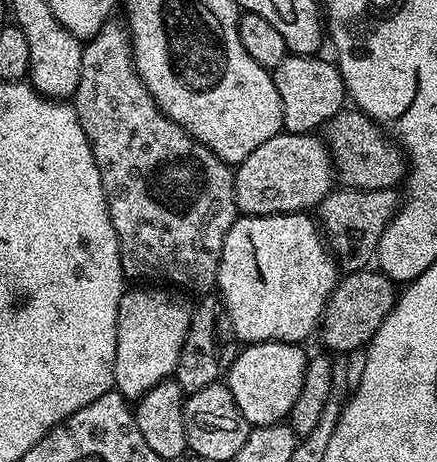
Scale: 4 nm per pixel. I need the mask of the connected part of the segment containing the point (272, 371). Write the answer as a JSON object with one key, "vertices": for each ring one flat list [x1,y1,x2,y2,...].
{"vertices":[[258,341,248,343,226,369,226,384,238,403,238,411,246,415,249,425,279,425,287,418,289,411,302,391,304,369,308,357,299,344,291,341]]}

